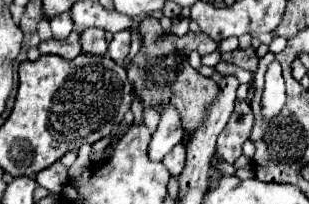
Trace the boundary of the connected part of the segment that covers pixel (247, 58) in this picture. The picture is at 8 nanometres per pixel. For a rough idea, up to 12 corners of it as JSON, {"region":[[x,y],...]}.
{"region":[[253,47],[223,53],[223,59],[255,75],[259,57]]}

